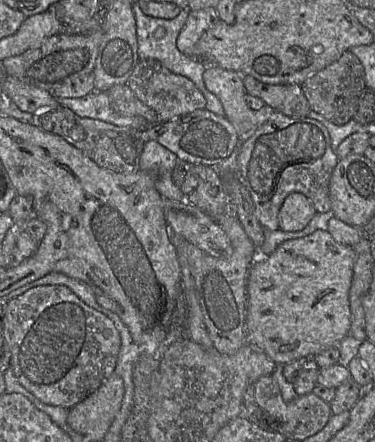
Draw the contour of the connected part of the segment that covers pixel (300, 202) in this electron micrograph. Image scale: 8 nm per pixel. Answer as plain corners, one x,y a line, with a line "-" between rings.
292,192
284,199
278,213
279,230
304,229
316,213
311,201
302,193

